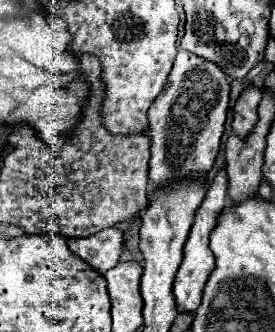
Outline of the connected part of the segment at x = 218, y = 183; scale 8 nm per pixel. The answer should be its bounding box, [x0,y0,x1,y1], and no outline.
[172,170,228,312]

